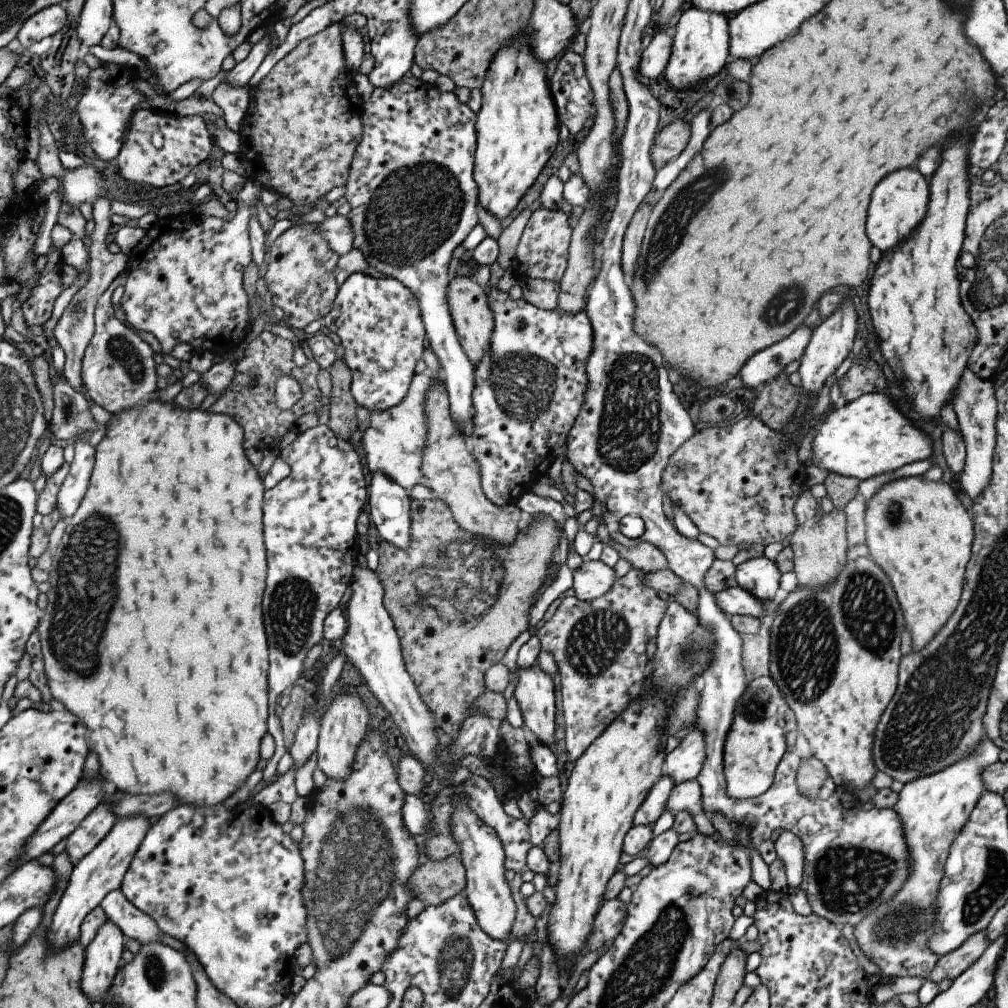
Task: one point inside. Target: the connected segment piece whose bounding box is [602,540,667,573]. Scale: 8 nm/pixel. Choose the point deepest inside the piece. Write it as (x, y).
(643, 557)

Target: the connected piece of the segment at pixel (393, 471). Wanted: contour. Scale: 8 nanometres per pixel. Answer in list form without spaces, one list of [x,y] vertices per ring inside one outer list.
[[[427,372],[415,375],[409,383],[405,396],[391,409],[378,410],[370,414],[369,426],[356,436],[358,446],[365,454],[365,466],[370,473],[381,471],[401,485],[409,493],[415,484],[427,484],[421,474],[420,456],[426,437],[426,422],[423,416],[424,394],[431,379]]]

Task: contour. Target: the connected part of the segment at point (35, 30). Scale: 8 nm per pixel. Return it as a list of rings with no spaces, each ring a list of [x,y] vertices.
[[[59,5],[42,8],[27,18],[19,27],[16,33],[17,42],[23,48],[27,48],[45,36],[54,35],[60,28],[63,28],[66,18],[65,9]]]

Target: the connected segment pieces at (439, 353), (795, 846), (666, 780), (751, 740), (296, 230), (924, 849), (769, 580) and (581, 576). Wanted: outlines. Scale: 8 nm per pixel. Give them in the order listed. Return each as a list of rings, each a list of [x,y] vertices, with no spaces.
[[[396,82],[390,87],[373,87],[362,104],[361,122],[361,140],[355,147],[343,187],[343,195],[350,208],[346,217],[354,234],[352,248],[363,254],[368,266],[398,280],[413,293],[420,308],[427,342],[438,360],[451,418],[467,437],[472,431],[474,365],[457,340],[445,293],[451,254],[477,224],[475,204],[478,202],[478,188],[472,177],[476,145],[475,113],[465,103],[459,102],[453,91],[440,92],[433,84],[424,82],[418,86]]]
[[[781,832],[775,840],[777,859],[783,863],[787,888],[800,886],[804,854],[800,838],[792,832]]]
[[[661,775],[659,780],[649,789],[647,796],[642,800],[639,808],[634,812],[633,825],[652,825],[664,811],[669,791],[674,782],[667,775]]]
[[[769,675],[750,680],[744,693],[736,700],[733,718],[722,743],[722,773],[726,780],[726,793],[734,799],[748,799],[763,794],[773,782],[774,770],[786,752],[785,734],[796,728],[796,718],[783,700]]]
[[[295,223],[283,231],[267,249],[269,252],[264,280],[271,294],[271,302],[281,308],[281,323],[289,328],[302,328],[312,320],[321,320],[331,308],[336,292],[337,258],[314,228],[313,223]]]
[[[984,738],[977,743],[977,746],[974,747],[974,750],[966,755],[964,759],[959,759],[956,763],[946,766],[943,770],[937,771],[932,775],[927,775],[909,782],[902,784],[902,788],[897,793],[897,802],[892,806],[896,812],[896,815],[900,818],[900,823],[902,826],[902,833],[904,834],[904,843],[906,849],[908,850],[908,877],[901,883],[900,889],[897,889],[897,892],[889,898],[888,901],[882,902],[881,905],[874,908],[866,917],[863,917],[854,927],[853,927],[853,936],[855,937],[855,942],[860,948],[862,954],[868,958],[875,966],[877,966],[877,976],[882,978],[884,981],[892,980],[897,977],[915,977],[921,979],[922,981],[927,980],[930,970],[935,966],[938,956],[935,953],[930,951],[930,948],[927,946],[927,939],[930,937],[931,930],[934,923],[934,908],[935,902],[938,895],[938,886],[943,876],[944,864],[946,861],[946,856],[948,855],[948,850],[950,849],[952,840],[958,835],[958,832],[962,829],[962,826],[967,822],[975,803],[978,801],[978,798],[984,792],[982,780],[980,779],[981,771],[984,769],[984,766],[989,766],[994,762],[997,762],[997,755],[999,754],[999,749],[993,744],[989,739]]]
[[[757,557],[735,567],[735,584],[762,603],[771,603],[777,592],[781,573],[773,561]]]
[[[582,560],[572,572],[572,590],[580,601],[592,601],[608,591],[615,578],[613,570],[601,561]]]

